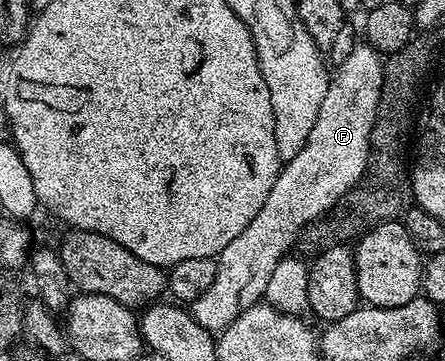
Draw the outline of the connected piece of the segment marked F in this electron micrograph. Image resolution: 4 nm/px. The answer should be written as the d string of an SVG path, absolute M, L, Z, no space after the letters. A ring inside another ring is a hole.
M365 41L355 45L352 53L348 53L348 58L344 62L337 64L336 70L330 77L328 93L324 93L324 101L320 105L320 113L316 113L316 125L312 125L312 133L308 133L308 141L304 141L304 149L300 149L300 153L296 153L296 157L285 160L284 166L279 170L276 177L276 185L272 185L272 189L268 193L268 198L264 200L264 205L260 205L260 213L256 213L256 217L252 217L252 221L248 221L248 229L244 229L244 233L240 233L240 237L235 237L232 241L228 241L228 245L224 245L224 249L216 257L218 260L216 281L212 281L212 285L208 285L208 290L200 293L200 297L192 305L194 320L205 331L220 333L228 324L236 321L236 317L240 317L240 313L244 313L249 307L259 302L263 298L266 288L268 288L268 279L272 274L272 269L275 269L277 263L291 250L289 247L297 241L298 234L301 231L303 234L304 229L309 228L310 224L317 223L326 212L332 210L338 203L338 200L344 198L361 181L362 176L366 174L366 165L370 161L370 134L378 116L378 106L380 105L382 93L383 64L383 56Z

